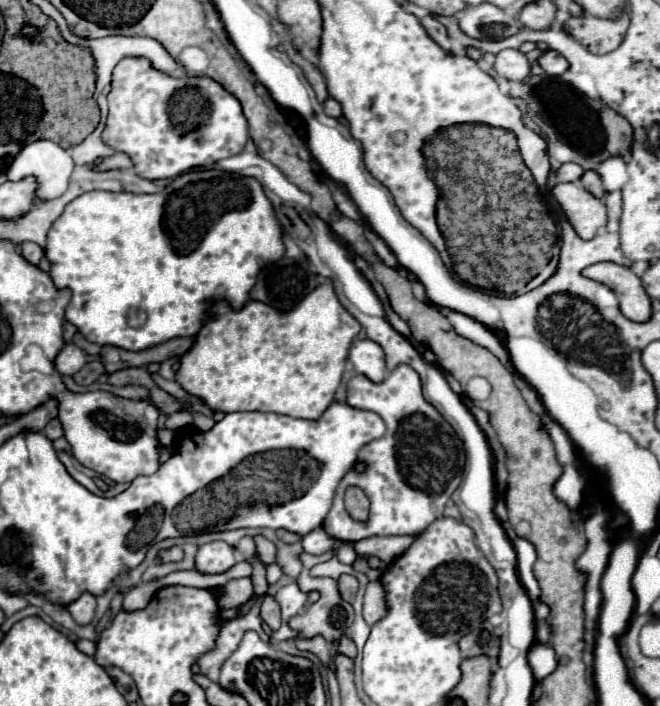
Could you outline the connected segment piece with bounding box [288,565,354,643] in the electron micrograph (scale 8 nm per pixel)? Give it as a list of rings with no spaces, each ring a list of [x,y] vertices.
[[[306,565],[306,567],[302,569],[302,573],[300,573],[300,583],[298,583],[298,585],[300,585],[300,587],[314,587],[314,591],[320,591],[320,601],[312,603],[302,615],[292,617],[292,619],[288,621],[288,625],[290,625],[290,629],[294,629],[296,633],[300,633],[300,635],[306,637],[306,639],[312,639],[312,637],[316,637],[316,635],[322,635],[328,643],[340,641],[340,639],[344,637],[344,633],[348,631],[348,627],[352,625],[352,621],[354,621],[354,609],[352,609],[350,603],[346,603],[346,601],[340,599],[340,595],[338,595],[338,585],[336,585],[334,579],[318,579],[318,577],[312,577],[308,571],[310,571],[310,569],[308,569],[308,565]]]

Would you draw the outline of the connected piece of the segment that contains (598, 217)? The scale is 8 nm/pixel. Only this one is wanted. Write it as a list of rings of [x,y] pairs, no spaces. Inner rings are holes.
[[[580,181],[554,185],[552,197],[560,203],[566,219],[582,239],[592,239],[606,225],[606,205],[588,193]]]

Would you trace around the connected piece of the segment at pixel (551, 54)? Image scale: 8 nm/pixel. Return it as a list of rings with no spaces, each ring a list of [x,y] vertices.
[[[548,49],[548,51],[544,51],[540,55],[538,65],[546,71],[546,75],[562,75],[568,69],[568,61],[560,53],[556,53],[552,49]]]

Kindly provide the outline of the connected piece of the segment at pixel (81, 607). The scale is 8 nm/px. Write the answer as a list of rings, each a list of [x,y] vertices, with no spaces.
[[[82,593],[76,601],[66,605],[66,611],[74,617],[76,623],[86,625],[92,621],[94,617],[94,609],[96,609],[96,597],[92,593]]]

